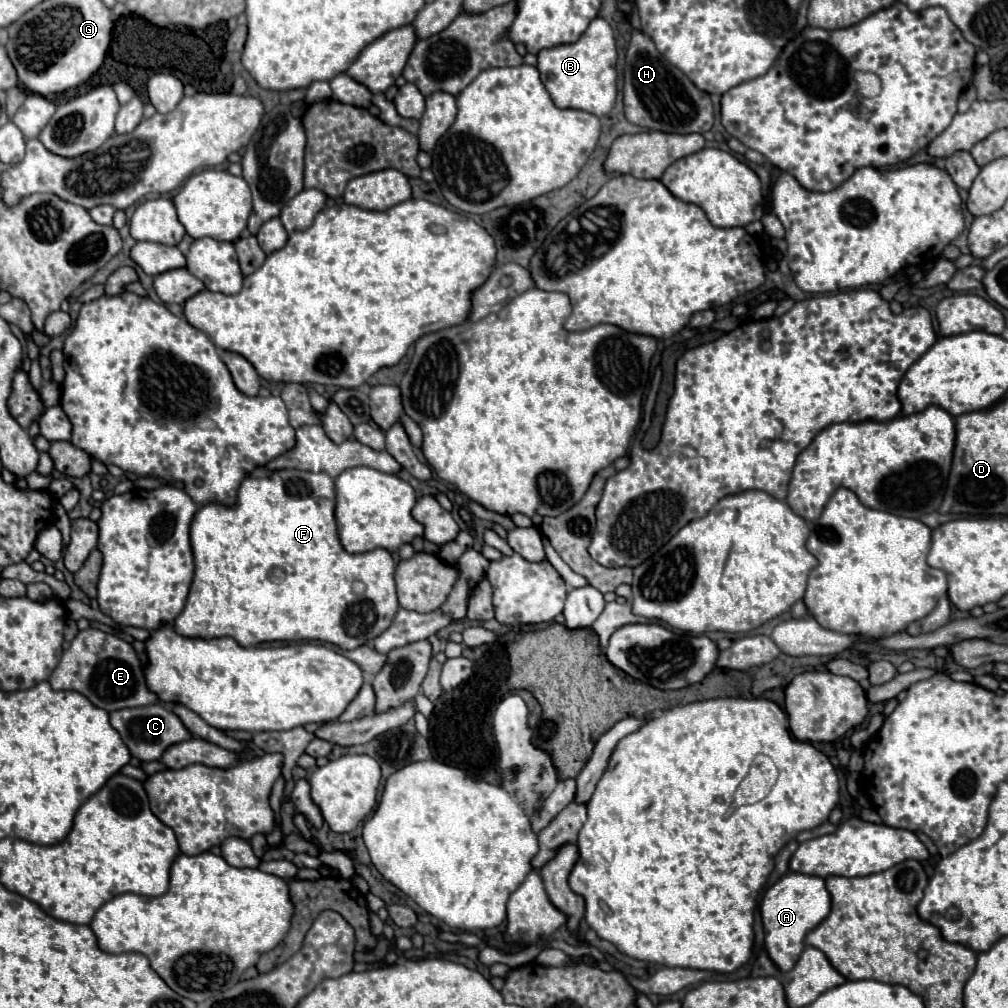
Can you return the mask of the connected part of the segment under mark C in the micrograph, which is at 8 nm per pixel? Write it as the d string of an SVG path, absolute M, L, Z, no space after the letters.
M161 702L143 706L143 708L123 708L119 712L111 712L109 714L109 722L111 726L119 732L121 740L125 742L125 746L129 748L131 756L143 760L143 762L151 762L151 760L159 760L161 754L183 740L189 740L191 734L189 730L183 726L183 722Z

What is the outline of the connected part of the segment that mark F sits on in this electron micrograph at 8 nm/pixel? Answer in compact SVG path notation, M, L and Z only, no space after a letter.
M275 470L271 476L265 476L265 478L245 478L239 486L235 504L227 506L221 502L209 502L197 510L193 524L191 524L191 546L193 546L193 556L195 556L195 576L193 576L193 584L191 584L185 608L173 622L175 632L181 636L197 636L197 638L231 636L245 648L257 646L261 642L275 642L275 640L283 640L283 642L321 640L321 642L337 644L343 650L353 650L357 646L373 642L379 634L383 634L391 626L399 610L399 602L395 594L395 580L393 580L395 562L391 554L383 548L377 548L365 554L349 554L343 550L339 536L337 536L337 526L335 526L335 480L327 476L327 472L315 474L315 472L305 472L305 470Z

